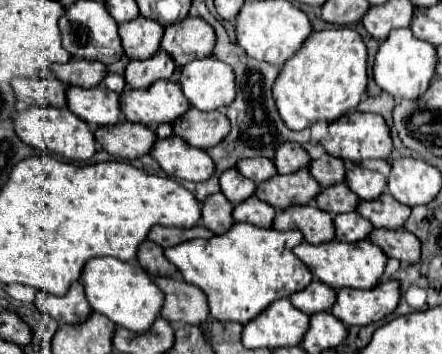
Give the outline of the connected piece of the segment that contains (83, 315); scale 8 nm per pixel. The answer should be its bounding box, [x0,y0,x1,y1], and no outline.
[36,283,92,323]

